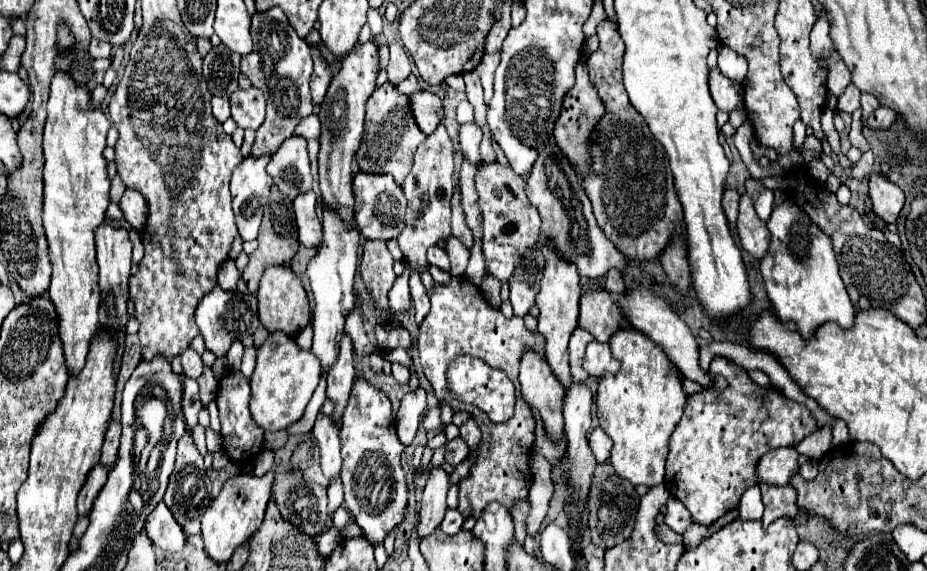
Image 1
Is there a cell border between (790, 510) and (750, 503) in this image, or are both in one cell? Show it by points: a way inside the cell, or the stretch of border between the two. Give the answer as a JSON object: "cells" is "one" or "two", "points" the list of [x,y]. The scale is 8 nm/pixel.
{"cells":"two","points":[[759,485],[761,489],[761,498],[765,507],[765,511],[761,520]]}

